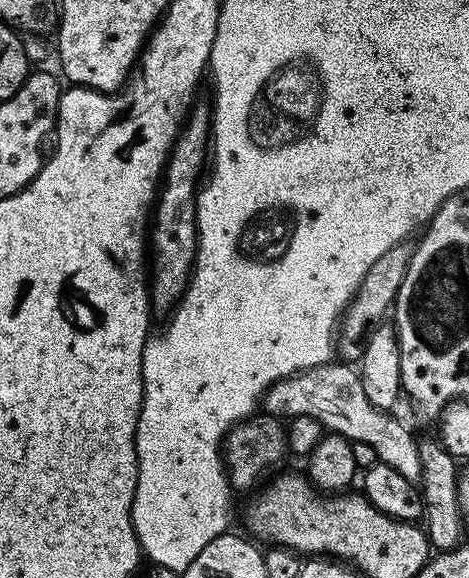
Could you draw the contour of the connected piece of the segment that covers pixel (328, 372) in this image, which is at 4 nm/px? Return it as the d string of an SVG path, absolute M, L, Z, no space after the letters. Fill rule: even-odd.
M332 361L322 363L320 367L310 367L308 371L298 371L295 375L287 379L277 380L272 387L265 392L261 407L266 414L278 417L283 421L290 421L297 417L314 417L321 421L321 425L328 432L343 435L352 443L364 443L377 453L379 462L397 469L401 477L405 477L409 482L418 484L421 477L421 457L419 456L419 443L411 436L411 431L399 419L394 419L394 414L377 409L369 397L365 397L365 389L361 386L361 377L354 366L343 361Z

